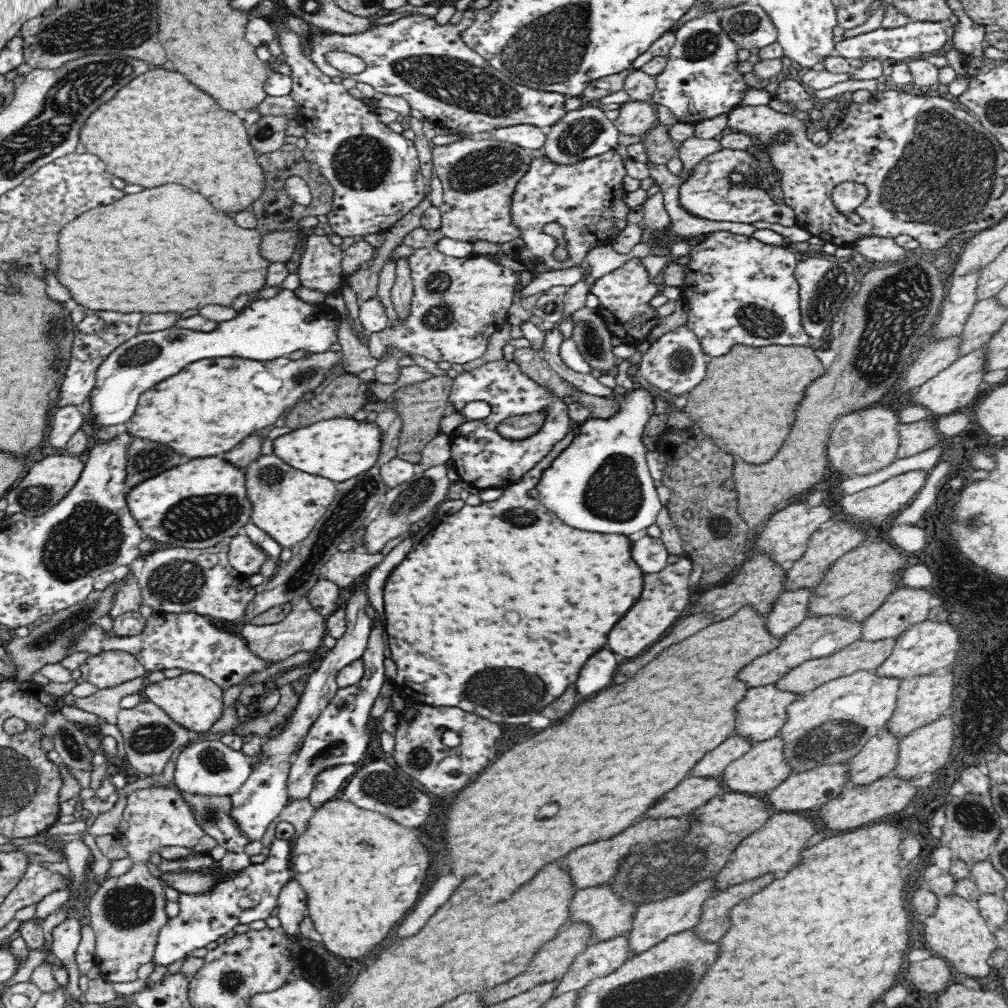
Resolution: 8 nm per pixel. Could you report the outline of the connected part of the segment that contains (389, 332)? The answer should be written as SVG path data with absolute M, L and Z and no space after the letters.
M432 247L417 248L407 258L413 278L413 296L410 302L410 314L406 318L397 316L396 324L388 326L378 333L370 333L369 351L372 357L378 358L388 347L394 347L407 355L426 357L435 363L450 362L466 365L472 360L481 358L488 347L492 334L506 323L505 313L512 304L514 287L518 288L518 275L511 268L502 266L493 260L492 256L472 254L468 257L454 258L444 255Z

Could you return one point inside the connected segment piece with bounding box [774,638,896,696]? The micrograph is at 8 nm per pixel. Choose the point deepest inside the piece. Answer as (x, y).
(861, 655)

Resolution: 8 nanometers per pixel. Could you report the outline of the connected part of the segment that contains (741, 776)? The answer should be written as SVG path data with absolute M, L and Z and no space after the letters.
M776 736L752 744L744 756L733 760L724 768L719 778L726 790L762 796L782 784L790 775L790 767L782 758L782 737Z

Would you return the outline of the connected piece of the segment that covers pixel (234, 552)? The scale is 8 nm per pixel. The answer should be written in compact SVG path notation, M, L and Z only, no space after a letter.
M243 532L234 534L228 543L230 564L242 574L258 574L260 566L270 557Z

